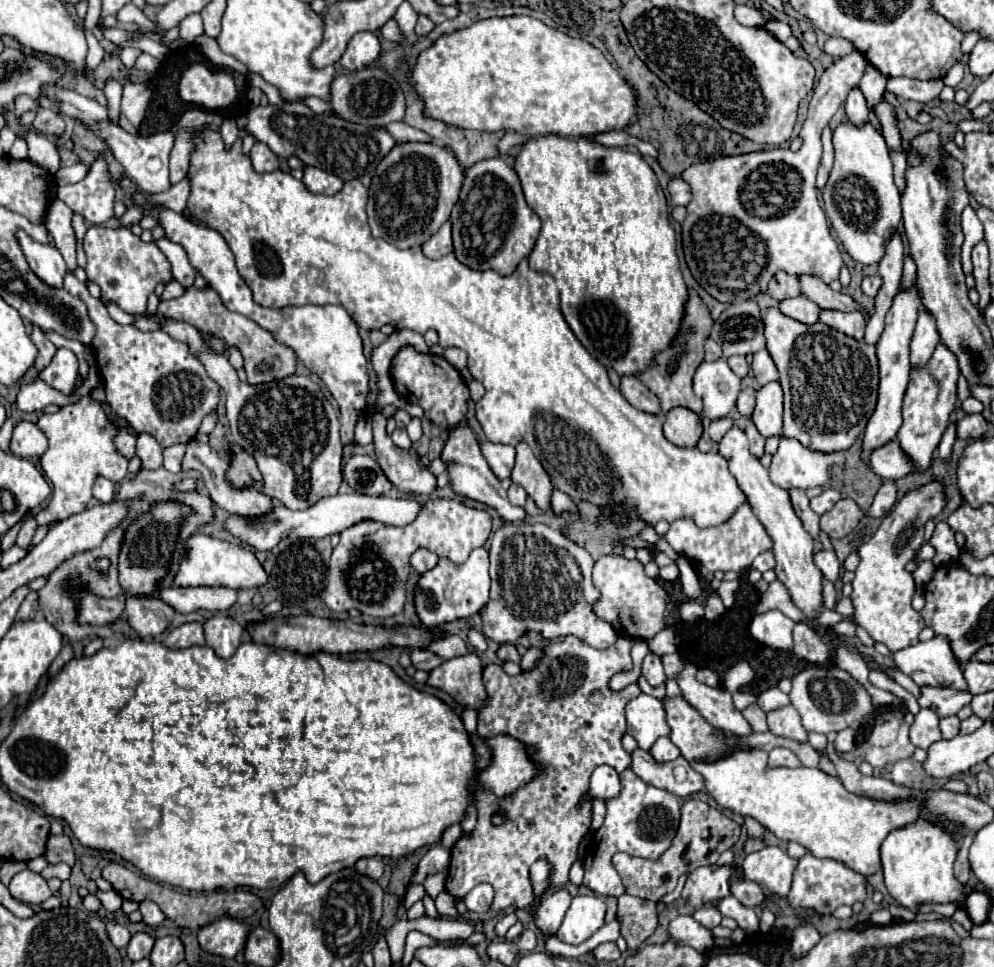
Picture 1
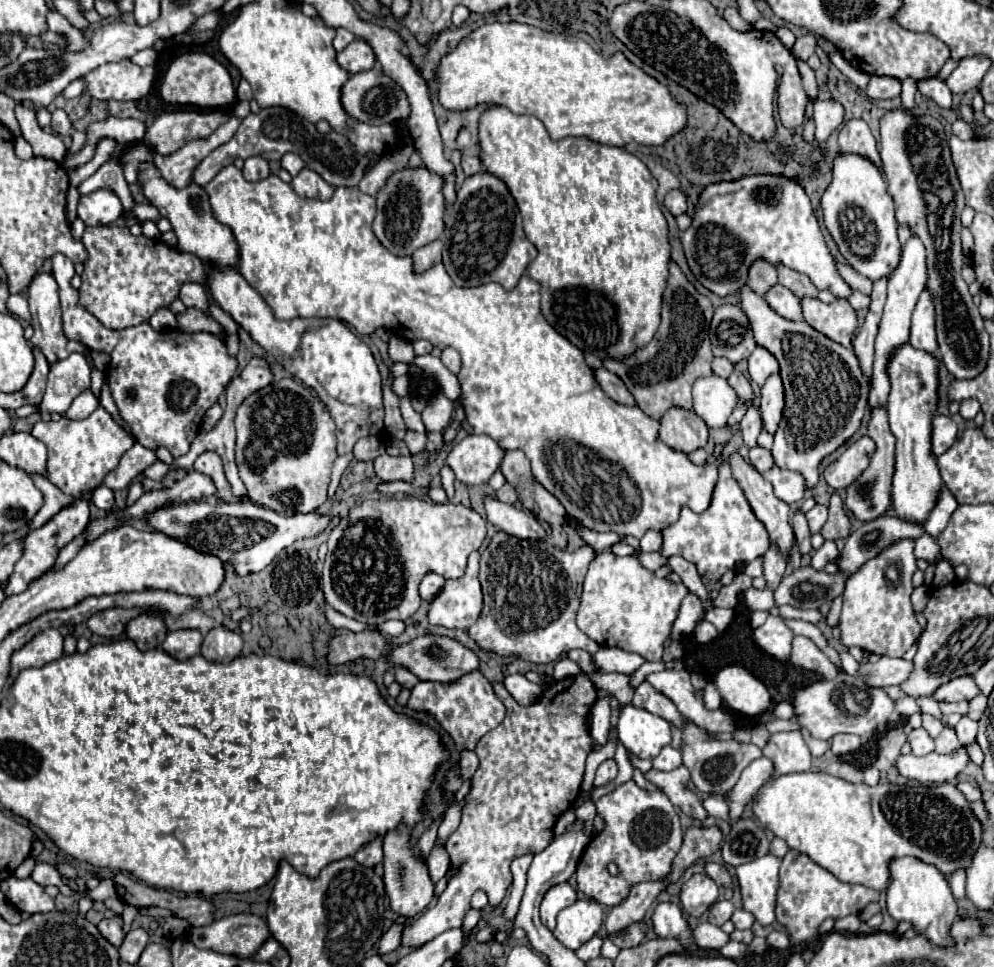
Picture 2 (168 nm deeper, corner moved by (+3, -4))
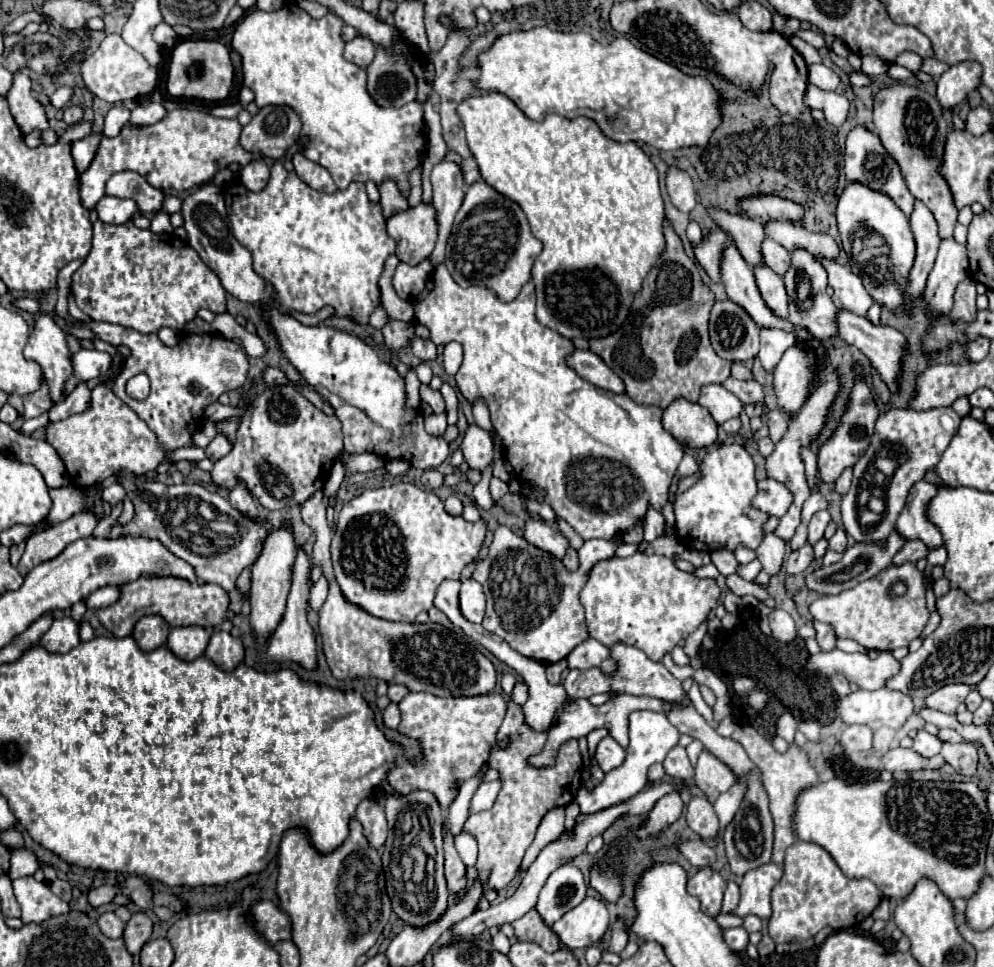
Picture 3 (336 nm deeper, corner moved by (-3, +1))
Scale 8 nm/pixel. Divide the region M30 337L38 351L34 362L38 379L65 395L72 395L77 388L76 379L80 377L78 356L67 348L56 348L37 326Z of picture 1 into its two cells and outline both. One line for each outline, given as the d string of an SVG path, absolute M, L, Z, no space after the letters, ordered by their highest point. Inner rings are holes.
M34 326L30 337L38 351L37 359L35 359L34 362L34 368L37 369L38 373L41 373L42 370L52 362L52 358L55 353L57 353L58 348L44 336L42 328L38 328L37 326Z
M59 348L38 379L65 395L72 395L77 388L76 379L80 377L79 365L78 356L73 351Z

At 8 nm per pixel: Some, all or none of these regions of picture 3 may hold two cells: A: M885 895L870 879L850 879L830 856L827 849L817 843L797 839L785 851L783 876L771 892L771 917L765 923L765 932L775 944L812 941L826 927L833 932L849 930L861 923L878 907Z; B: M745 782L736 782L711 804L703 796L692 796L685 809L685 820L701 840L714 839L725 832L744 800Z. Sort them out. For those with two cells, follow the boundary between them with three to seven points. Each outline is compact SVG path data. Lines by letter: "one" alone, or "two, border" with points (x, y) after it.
A: one
B: two, border (713, 804), (713, 811), (718, 818), (719, 834)

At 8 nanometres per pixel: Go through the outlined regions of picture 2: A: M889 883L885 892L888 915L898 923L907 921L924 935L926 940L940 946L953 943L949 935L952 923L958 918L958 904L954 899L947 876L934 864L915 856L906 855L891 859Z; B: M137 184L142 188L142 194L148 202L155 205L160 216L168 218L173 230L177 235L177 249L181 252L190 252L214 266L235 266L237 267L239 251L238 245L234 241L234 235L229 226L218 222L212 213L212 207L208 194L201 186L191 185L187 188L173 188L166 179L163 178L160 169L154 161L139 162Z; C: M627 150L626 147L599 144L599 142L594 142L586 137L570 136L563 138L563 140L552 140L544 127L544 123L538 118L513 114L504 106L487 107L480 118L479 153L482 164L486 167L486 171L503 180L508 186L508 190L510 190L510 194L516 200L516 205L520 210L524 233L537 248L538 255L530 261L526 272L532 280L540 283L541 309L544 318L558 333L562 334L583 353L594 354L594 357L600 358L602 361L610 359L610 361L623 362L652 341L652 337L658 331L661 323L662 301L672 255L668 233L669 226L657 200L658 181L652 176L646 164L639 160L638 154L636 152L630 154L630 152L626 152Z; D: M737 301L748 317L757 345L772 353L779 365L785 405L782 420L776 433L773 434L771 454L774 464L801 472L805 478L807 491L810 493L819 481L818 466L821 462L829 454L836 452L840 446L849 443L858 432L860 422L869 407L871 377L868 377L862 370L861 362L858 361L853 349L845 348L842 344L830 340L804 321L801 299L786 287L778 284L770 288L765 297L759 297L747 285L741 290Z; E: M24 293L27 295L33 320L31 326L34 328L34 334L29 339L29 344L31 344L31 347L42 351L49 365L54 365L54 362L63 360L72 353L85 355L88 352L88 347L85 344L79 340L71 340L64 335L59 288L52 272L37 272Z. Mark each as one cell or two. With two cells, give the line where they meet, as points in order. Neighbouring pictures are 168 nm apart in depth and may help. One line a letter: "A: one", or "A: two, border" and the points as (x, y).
A: one
B: one
C: one
D: two, border (765, 297), (765, 301), (784, 317), (793, 321), (803, 321)
E: one

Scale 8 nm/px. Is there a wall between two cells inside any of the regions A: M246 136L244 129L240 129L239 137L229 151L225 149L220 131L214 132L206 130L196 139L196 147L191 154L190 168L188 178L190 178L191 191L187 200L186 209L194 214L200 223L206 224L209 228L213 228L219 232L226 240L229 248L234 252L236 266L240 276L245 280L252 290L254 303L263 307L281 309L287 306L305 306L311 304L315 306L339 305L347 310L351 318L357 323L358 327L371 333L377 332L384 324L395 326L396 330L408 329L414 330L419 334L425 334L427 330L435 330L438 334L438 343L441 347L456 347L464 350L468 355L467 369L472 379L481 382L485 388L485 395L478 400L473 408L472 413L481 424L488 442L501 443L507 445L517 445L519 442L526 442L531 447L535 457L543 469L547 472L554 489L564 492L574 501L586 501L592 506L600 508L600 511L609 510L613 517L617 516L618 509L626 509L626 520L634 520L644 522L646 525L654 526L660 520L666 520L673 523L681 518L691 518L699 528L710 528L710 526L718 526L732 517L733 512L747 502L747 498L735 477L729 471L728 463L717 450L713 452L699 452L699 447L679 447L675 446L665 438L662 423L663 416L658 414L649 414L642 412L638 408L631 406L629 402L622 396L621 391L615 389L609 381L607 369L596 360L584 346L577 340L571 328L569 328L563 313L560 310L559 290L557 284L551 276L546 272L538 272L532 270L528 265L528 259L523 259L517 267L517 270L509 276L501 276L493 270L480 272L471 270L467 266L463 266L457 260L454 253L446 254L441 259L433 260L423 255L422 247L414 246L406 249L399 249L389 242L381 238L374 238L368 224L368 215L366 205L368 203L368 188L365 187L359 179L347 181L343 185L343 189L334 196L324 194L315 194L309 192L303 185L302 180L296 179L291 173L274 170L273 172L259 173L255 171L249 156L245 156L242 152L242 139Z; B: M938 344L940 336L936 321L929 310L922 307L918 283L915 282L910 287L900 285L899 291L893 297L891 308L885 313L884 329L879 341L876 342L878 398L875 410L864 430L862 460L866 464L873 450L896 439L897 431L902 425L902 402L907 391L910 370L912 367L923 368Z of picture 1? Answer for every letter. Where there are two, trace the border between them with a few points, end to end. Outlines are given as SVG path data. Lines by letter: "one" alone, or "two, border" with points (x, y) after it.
A: one
B: two, border (921, 306), (918, 309), (915, 327), (909, 342), (909, 363), (912, 366)

